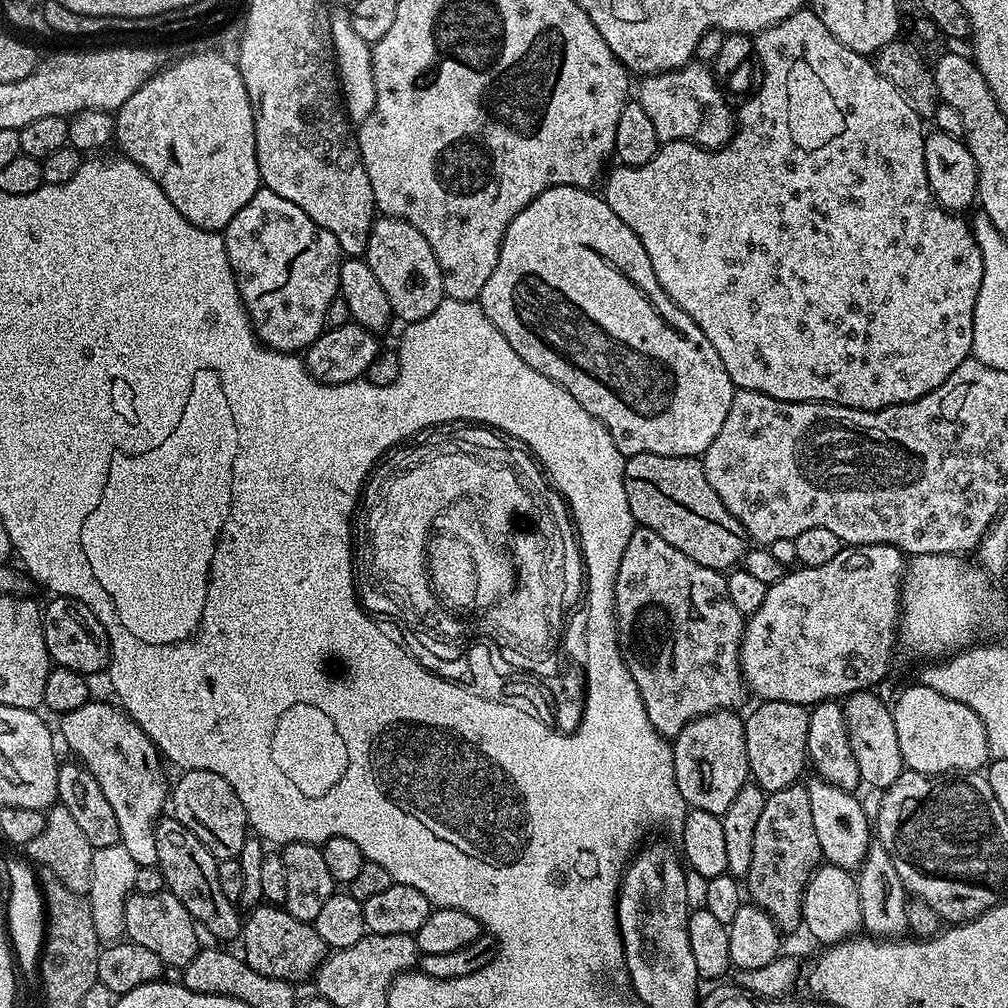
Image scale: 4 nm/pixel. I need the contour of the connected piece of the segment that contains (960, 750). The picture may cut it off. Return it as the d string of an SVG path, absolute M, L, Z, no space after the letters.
M912 685L891 705L898 750L902 750L905 769L927 776L980 772L989 763L986 728L974 710L946 698L930 686Z

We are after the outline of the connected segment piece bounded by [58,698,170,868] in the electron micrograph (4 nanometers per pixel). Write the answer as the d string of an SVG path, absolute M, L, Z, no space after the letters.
M92 698L86 706L78 706L78 710L63 713L59 717L58 736L62 744L64 739L65 746L76 755L73 757L83 764L86 770L90 770L94 778L98 778L98 786L102 786L102 794L106 794L114 810L114 818L118 818L120 844L126 848L139 867L150 868L155 865L158 858L156 824L161 820L170 800L170 780L164 777L165 765L162 763L160 753L156 751L156 744L129 718L123 708L112 704L103 704L102 701Z

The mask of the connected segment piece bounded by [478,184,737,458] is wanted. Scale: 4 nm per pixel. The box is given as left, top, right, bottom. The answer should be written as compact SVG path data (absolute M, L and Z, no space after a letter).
M565 184L538 194L538 198L534 198L534 202L523 208L514 218L514 222L510 222L502 238L498 266L494 266L494 274L490 274L486 286L482 286L478 303L486 318L490 318L490 322L494 322L498 330L502 330L506 342L510 342L510 346L518 350L518 358L522 358L526 366L534 366L538 374L546 374L546 378L558 382L558 386L562 386L586 410L590 410L590 414L594 414L594 418L598 418L598 422L606 426L610 438L614 438L614 446L618 446L618 450L626 458L643 452L700 458L710 442L718 438L718 430L722 430L722 422L726 422L726 414L730 414L730 402L737 391L730 374L726 374L726 366L722 366L718 350L710 346L710 338L706 338L699 326L662 290L642 242L638 242L638 234L634 234L634 230L630 230L630 226L626 226L626 222L622 222L622 218L618 218L614 210L610 210L603 195Z

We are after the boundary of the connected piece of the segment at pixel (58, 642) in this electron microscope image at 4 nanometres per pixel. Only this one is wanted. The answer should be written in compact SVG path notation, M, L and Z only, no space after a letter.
M53 595L51 599L48 605L43 605L42 615L46 650L53 665L85 674L103 673L112 661L112 644L108 641L105 621L96 617L97 609L86 606L86 602L75 600L73 596Z

